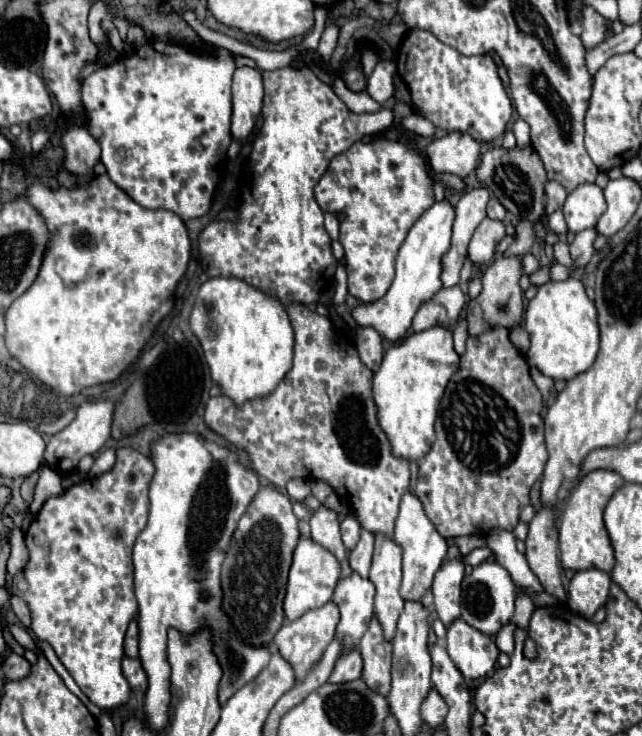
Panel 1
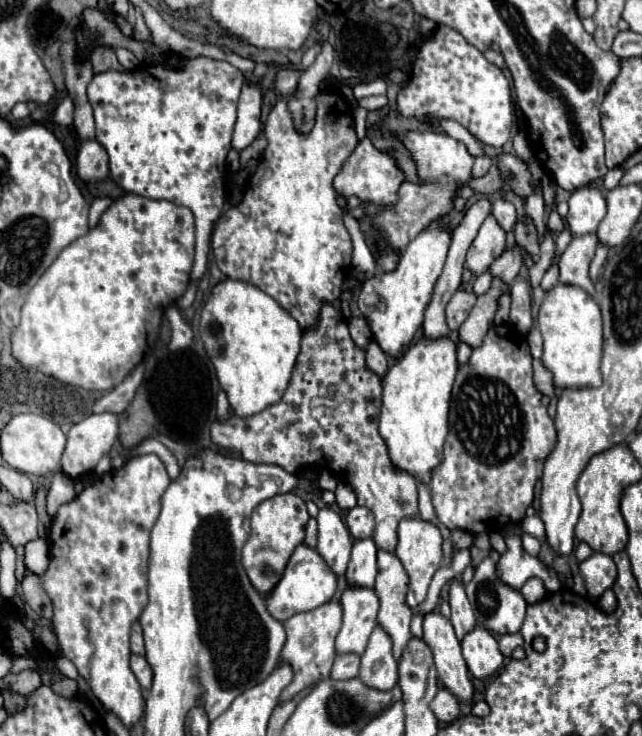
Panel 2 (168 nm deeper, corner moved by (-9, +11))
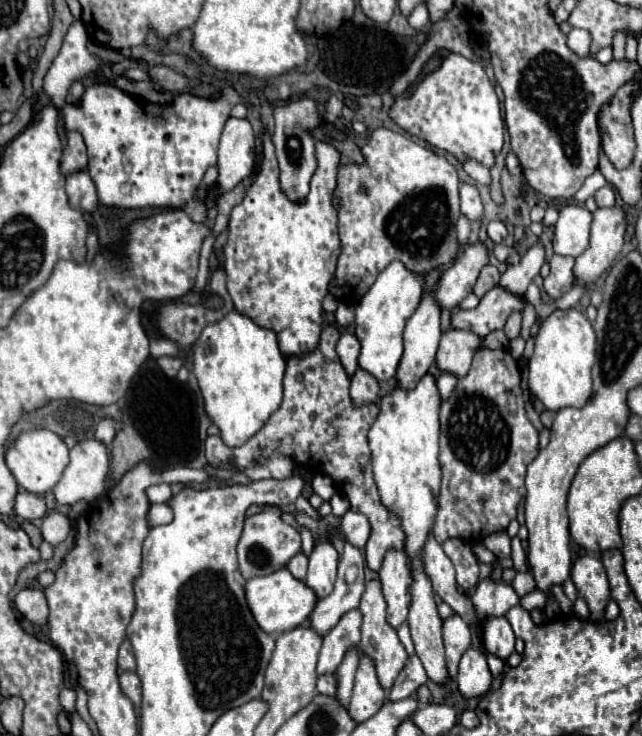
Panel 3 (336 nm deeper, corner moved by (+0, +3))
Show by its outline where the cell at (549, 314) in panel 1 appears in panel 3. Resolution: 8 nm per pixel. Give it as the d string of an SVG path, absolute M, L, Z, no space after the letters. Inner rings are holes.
M554 309L540 325L534 353L528 361L528 387L550 411L558 411L562 407L582 407L592 395L590 369L594 359L596 335L588 317L578 309Z

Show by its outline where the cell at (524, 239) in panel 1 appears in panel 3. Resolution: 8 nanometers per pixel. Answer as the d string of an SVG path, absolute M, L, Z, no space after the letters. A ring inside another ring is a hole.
M486 265L482 271L480 271L480 277L476 281L476 287L474 287L474 293L478 297L482 297L486 291L490 291L492 287L496 287L500 281L500 271L494 267L494 265Z

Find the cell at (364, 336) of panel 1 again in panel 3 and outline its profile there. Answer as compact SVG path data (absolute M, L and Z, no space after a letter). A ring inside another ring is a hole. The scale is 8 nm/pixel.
M356 369L354 377L352 377L352 387L350 387L350 397L354 401L354 405L364 405L370 401L378 399L378 381L364 369Z

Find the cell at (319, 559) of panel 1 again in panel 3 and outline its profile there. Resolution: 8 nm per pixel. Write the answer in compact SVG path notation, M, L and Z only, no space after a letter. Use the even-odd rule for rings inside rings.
M286 567L270 573L270 575L250 579L246 583L246 597L248 597L248 607L252 609L252 615L256 617L256 623L266 633L284 633L288 629L298 627L300 623L308 621L308 617L318 601L316 593L304 581L296 579Z

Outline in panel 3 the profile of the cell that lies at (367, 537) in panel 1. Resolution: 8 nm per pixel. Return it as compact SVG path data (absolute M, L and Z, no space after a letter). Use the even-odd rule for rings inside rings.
M346 543L338 563L338 579L334 591L328 597L322 597L310 615L310 627L320 635L326 635L346 611L358 607L366 583L364 567L366 561L362 553Z

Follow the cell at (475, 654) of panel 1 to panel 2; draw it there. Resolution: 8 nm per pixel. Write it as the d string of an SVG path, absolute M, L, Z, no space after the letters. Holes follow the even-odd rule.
M475 627L465 639L461 641L463 659L473 677L485 679L501 669L503 655L499 651L497 639L483 627Z

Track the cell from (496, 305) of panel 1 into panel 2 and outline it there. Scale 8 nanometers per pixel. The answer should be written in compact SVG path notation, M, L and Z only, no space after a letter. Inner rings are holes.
M495 277L491 289L485 295L477 297L477 303L475 303L473 311L469 313L465 323L459 327L459 341L461 343L467 343L473 349L477 345L481 345L485 333L493 325L493 315L497 311L497 299L503 291L507 291L507 285L501 279Z

